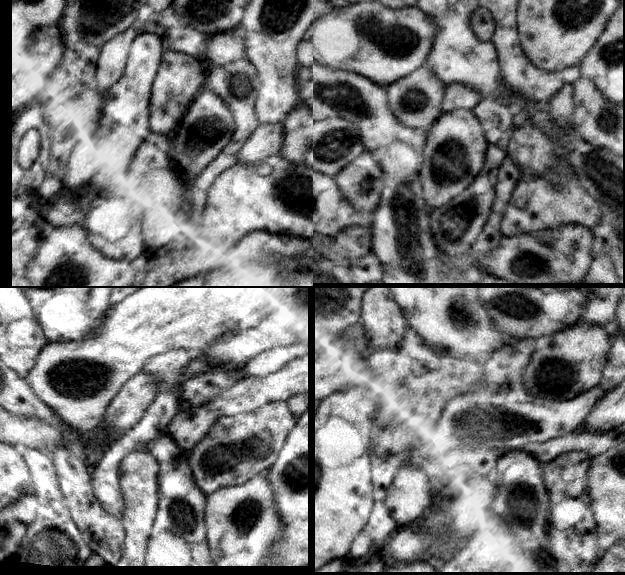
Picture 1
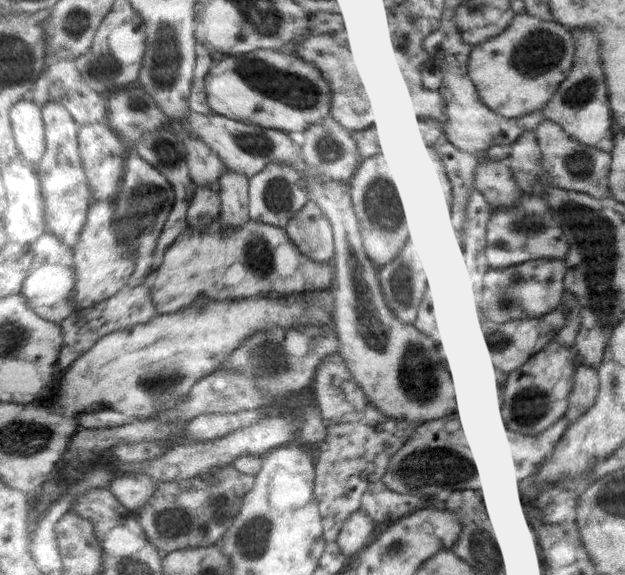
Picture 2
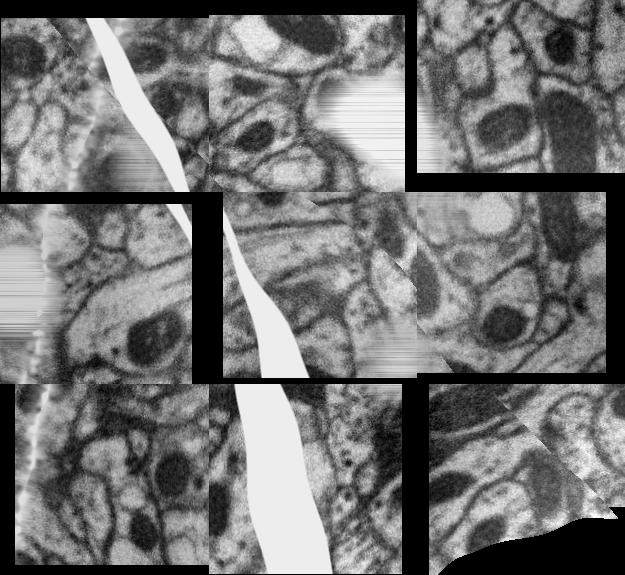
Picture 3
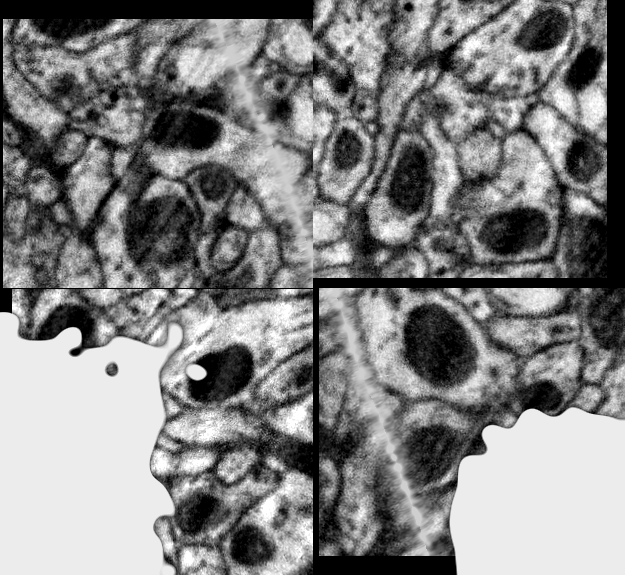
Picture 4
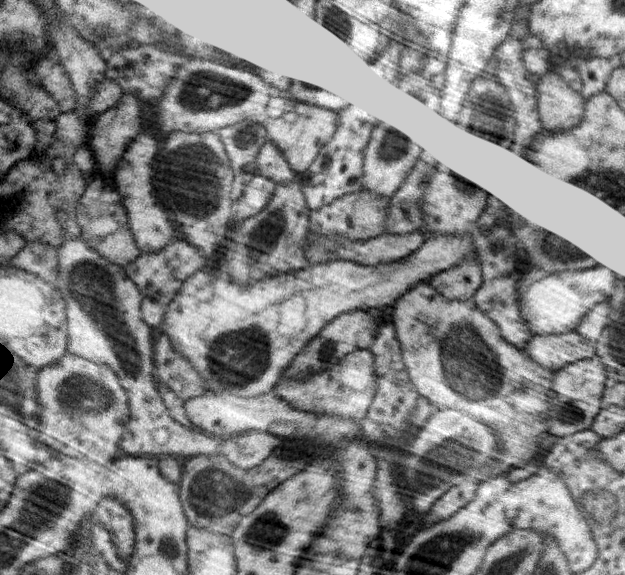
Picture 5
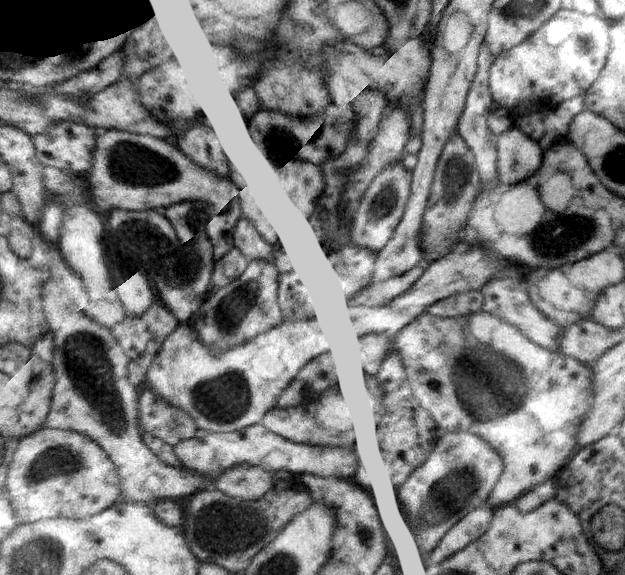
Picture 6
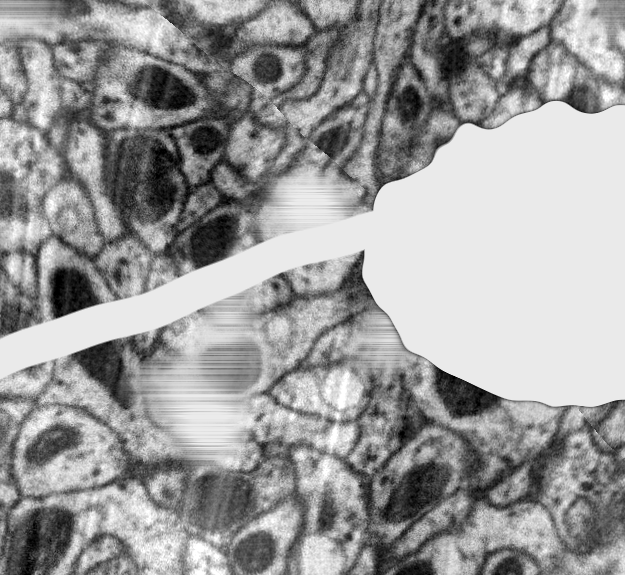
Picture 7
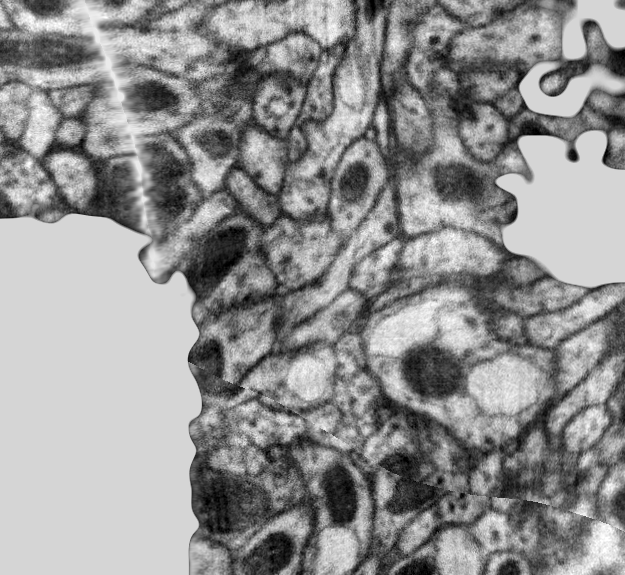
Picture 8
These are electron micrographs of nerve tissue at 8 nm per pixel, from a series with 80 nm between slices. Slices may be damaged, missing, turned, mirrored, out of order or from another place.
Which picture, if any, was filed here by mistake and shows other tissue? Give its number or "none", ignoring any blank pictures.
none

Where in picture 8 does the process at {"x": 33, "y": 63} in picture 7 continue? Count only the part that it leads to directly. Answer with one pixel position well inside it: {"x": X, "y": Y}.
{"x": 43, "y": 118}

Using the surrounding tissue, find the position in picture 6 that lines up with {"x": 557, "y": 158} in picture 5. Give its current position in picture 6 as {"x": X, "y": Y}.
{"x": 515, "y": 212}

